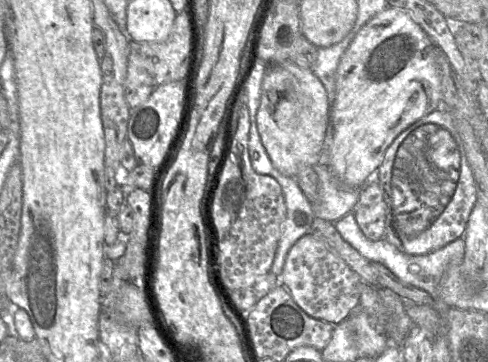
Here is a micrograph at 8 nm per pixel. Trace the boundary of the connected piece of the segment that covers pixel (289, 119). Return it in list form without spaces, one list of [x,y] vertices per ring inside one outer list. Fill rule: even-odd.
[[[293,62],[268,64],[261,84],[257,127],[273,166],[295,177],[305,166],[314,166],[323,148],[329,117],[326,90],[312,70]]]

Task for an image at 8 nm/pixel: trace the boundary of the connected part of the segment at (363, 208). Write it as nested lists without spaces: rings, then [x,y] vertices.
[[[378,182],[361,188],[352,213],[366,238],[372,241],[384,239],[386,205]]]

